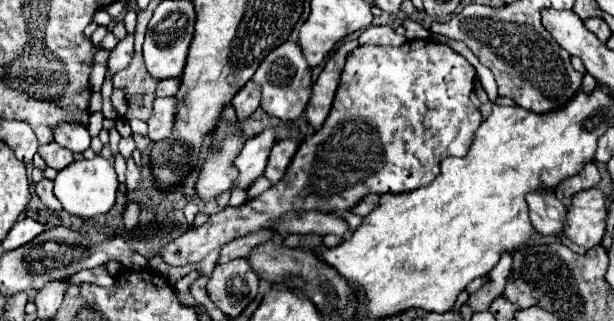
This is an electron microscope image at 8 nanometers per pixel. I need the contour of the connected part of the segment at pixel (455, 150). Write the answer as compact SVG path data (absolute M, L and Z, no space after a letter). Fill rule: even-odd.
M414 39L414 41L406 41L402 43L400 47L382 47L382 45L360 45L356 47L348 57L346 57L346 65L344 65L344 71L340 75L340 85L338 85L338 91L336 91L336 97L334 97L334 103L332 103L332 109L330 109L330 115L328 119L324 121L324 125L308 139L304 139L296 151L296 155L292 157L284 177L272 185L268 191L264 191L258 199L252 199L240 207L228 207L228 209L222 209L220 213L212 215L202 227L192 227L188 229L186 233L182 233L178 239L170 241L162 251L160 255L164 257L166 263L170 265L188 265L188 263L198 263L202 261L210 251L214 249L222 249L226 243L238 239L238 237L244 237L244 235L250 235L250 233L258 233L262 229L270 229L274 223L278 223L286 213L290 211L320 211L320 213L332 213L332 211L350 211L352 207L356 207L360 203L360 199L364 199L366 195L370 193L378 193L378 195L386 195L386 193L408 193L408 191L414 191L414 189L420 189L424 185L430 185L434 181L434 177L440 173L440 161L446 159L446 157L464 157L468 151L470 151L470 145L472 145L472 139L478 131L478 127L482 125L482 115L480 111L472 105L470 101L470 91L474 89L474 77L476 77L476 71L474 67L466 61L466 57L462 57L460 53L456 53L454 49L450 49L448 45L442 45L442 43L436 43L432 39Z

